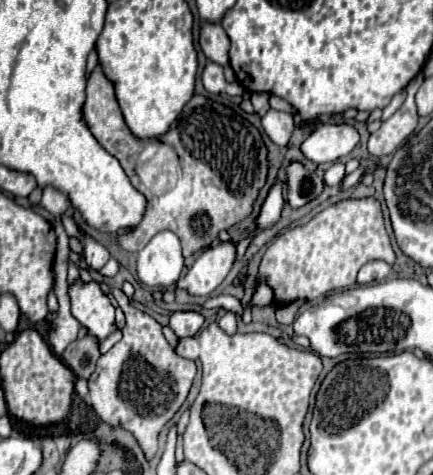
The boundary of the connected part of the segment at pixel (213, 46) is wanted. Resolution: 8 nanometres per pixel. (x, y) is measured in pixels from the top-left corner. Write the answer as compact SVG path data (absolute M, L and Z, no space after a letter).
M204 22L200 28L200 48L206 54L208 60L226 66L228 64L228 48L230 48L230 38L224 32L220 24L210 24Z

